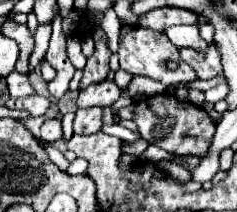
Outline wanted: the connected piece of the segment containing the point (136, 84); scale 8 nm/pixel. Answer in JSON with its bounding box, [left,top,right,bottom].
[127,77,165,97]

